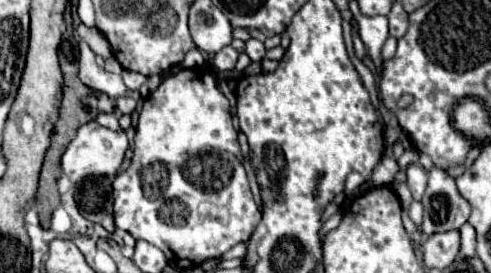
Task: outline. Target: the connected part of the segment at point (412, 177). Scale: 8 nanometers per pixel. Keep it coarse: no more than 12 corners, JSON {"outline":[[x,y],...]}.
{"outline":[[409,164],[407,186],[415,200],[425,194],[427,170]]}

